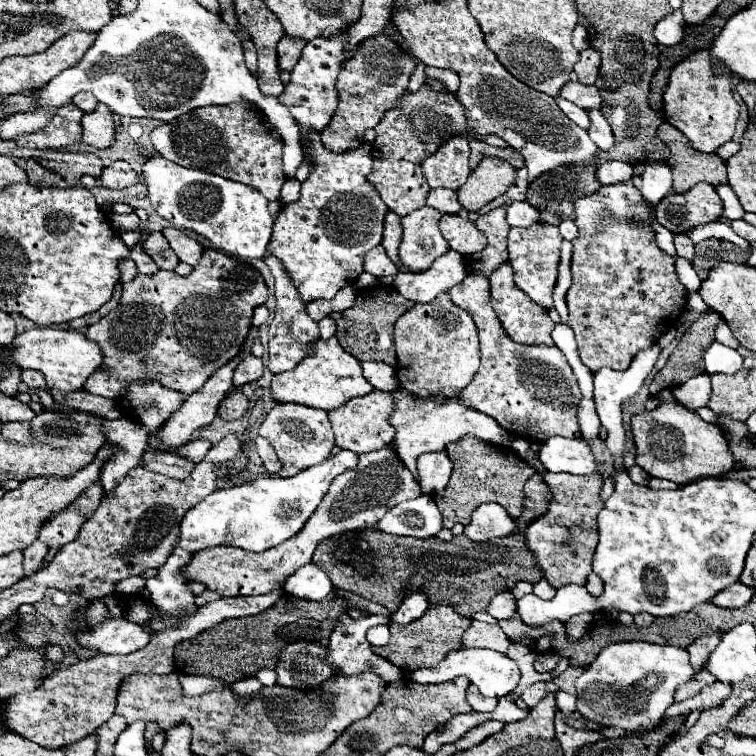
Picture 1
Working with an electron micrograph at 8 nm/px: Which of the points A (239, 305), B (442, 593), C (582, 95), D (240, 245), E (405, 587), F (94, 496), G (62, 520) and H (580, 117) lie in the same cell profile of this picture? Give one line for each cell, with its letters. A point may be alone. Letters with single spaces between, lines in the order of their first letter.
A
B E
C
D
F G
H

